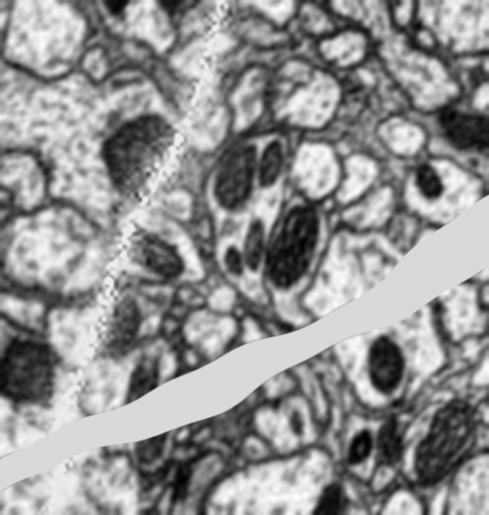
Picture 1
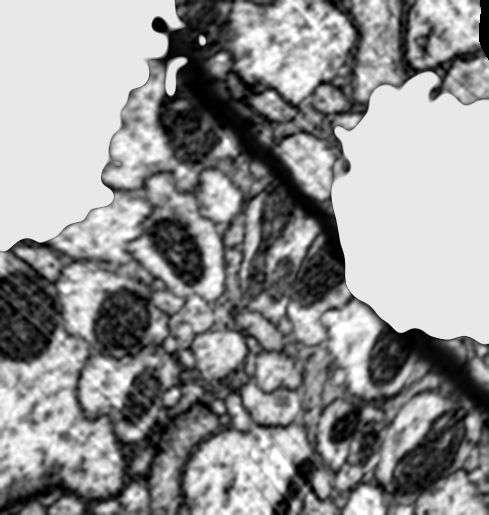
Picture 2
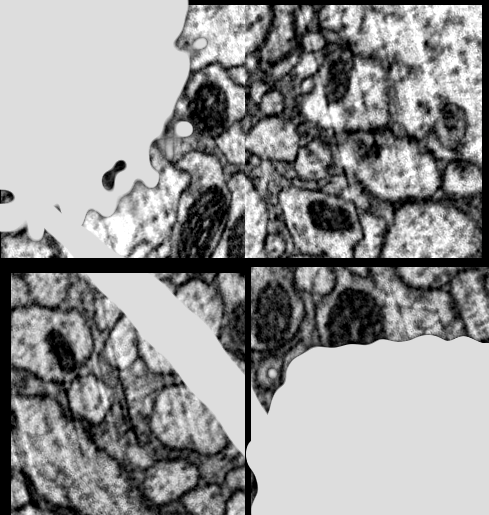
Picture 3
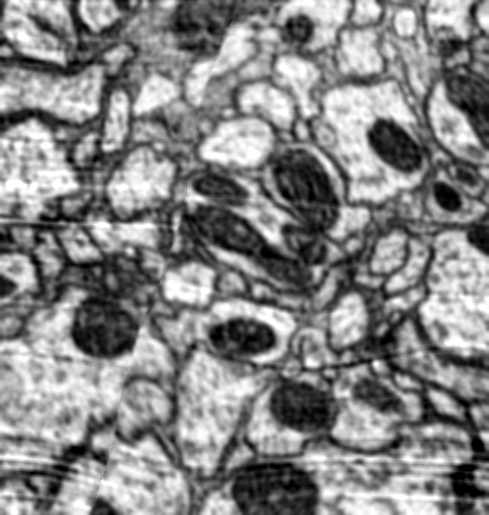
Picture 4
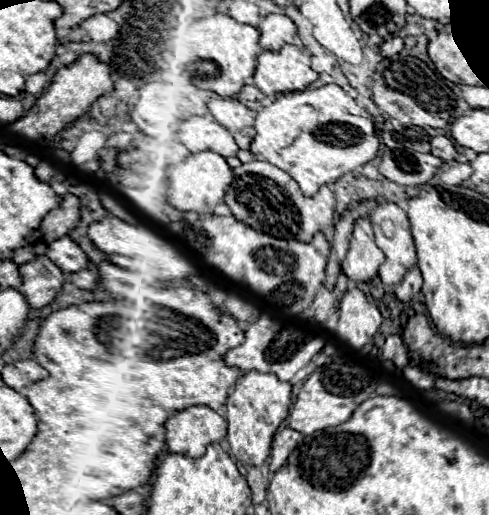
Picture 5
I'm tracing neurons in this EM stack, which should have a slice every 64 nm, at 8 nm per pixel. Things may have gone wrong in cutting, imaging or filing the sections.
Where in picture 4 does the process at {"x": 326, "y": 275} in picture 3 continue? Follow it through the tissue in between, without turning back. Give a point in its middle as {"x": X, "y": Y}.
{"x": 191, "y": 283}

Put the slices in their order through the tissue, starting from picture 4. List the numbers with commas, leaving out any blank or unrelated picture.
4, 2, 5, 1, 3

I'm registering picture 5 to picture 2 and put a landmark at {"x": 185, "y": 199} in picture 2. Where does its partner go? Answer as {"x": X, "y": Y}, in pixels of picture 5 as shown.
{"x": 245, "y": 338}

